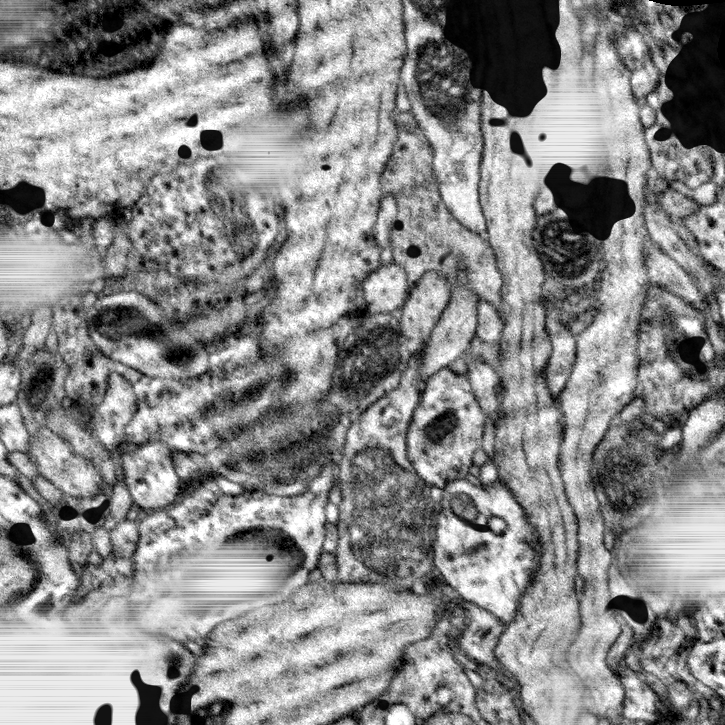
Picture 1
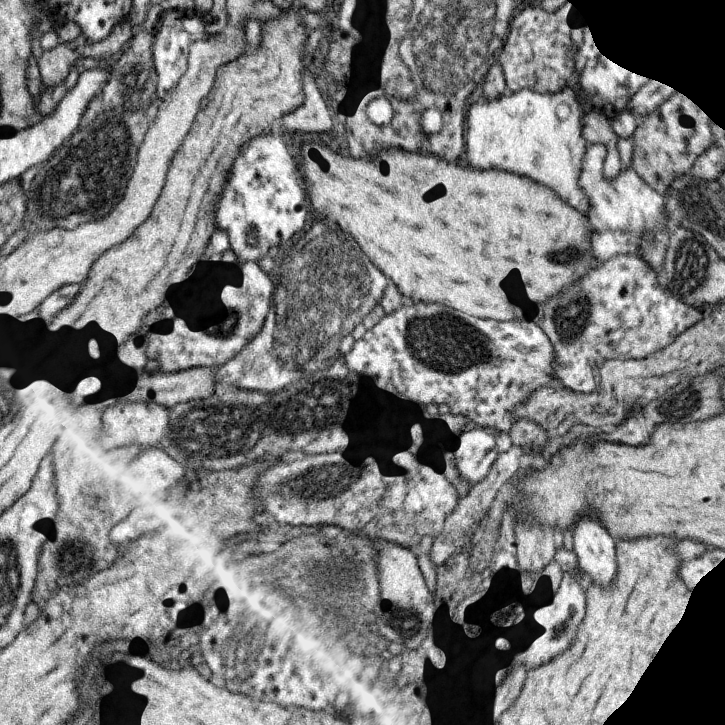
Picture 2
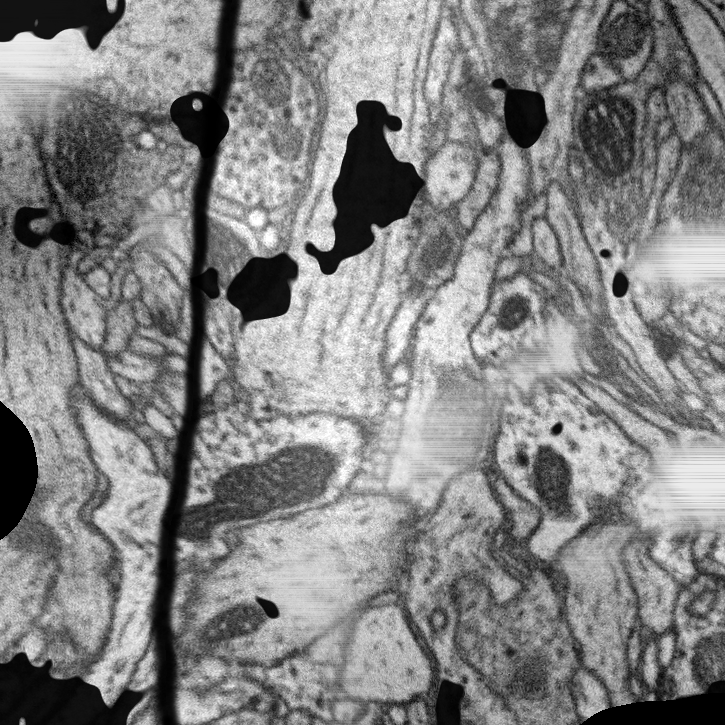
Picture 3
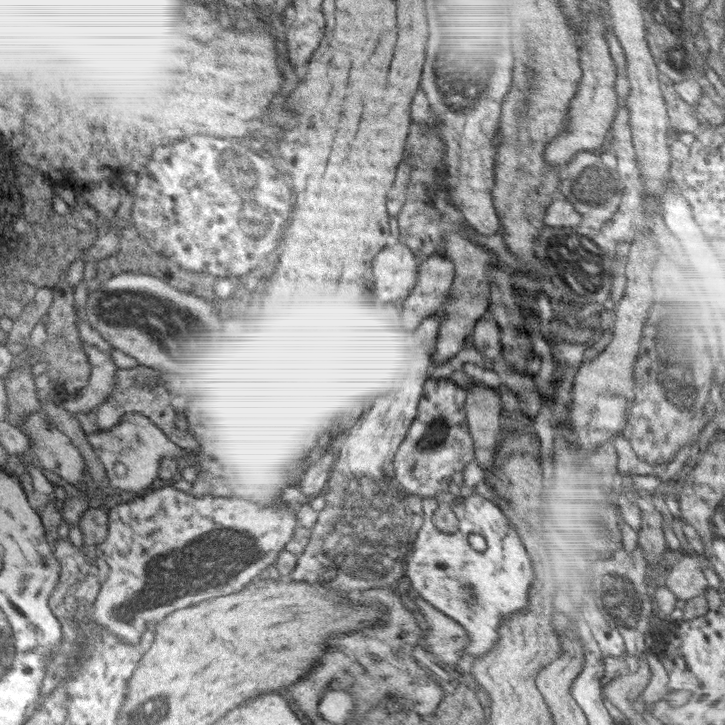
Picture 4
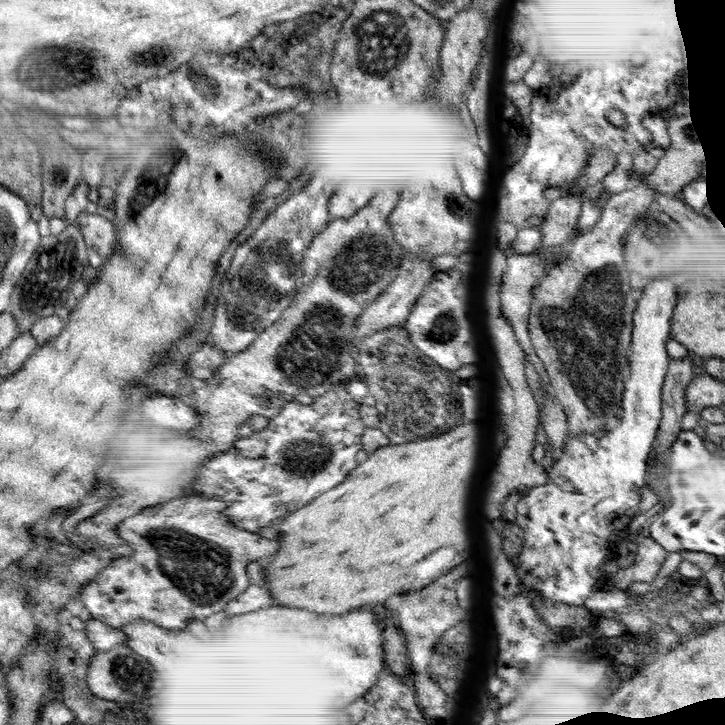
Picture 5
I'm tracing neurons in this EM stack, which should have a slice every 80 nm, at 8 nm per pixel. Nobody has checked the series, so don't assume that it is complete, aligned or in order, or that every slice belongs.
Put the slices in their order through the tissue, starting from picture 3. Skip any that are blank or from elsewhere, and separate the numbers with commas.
3, 4, 1, 2, 5

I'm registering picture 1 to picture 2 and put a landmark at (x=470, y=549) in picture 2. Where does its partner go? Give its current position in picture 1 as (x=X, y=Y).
(x=99, y=408)

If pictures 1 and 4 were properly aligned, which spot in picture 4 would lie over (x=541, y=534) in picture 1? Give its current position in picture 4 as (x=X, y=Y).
(x=522, y=557)

